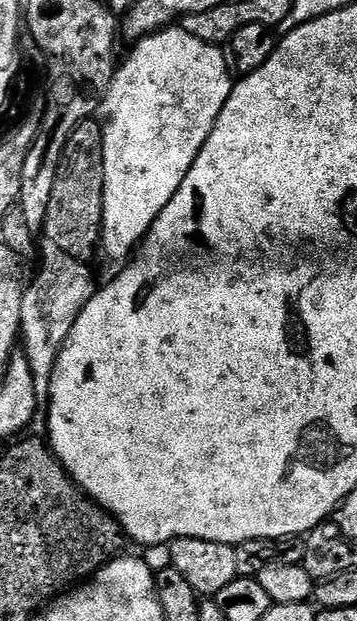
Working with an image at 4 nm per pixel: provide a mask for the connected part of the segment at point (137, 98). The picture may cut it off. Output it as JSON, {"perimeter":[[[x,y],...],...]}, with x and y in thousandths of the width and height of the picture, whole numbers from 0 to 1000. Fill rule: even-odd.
{"perimeter":[[[510,40],[437,48],[392,61],[364,79],[367,89],[347,100],[342,95],[325,111],[322,127],[283,172],[294,271],[283,409],[331,425],[370,414],[440,348],[451,348],[462,329],[473,329],[496,303],[507,303],[507,290],[518,290],[574,225],[585,225],[597,200],[608,200],[608,187],[619,187],[619,174],[630,174],[653,137],[633,85],[611,74],[552,64],[552,58],[529,58]]]}

